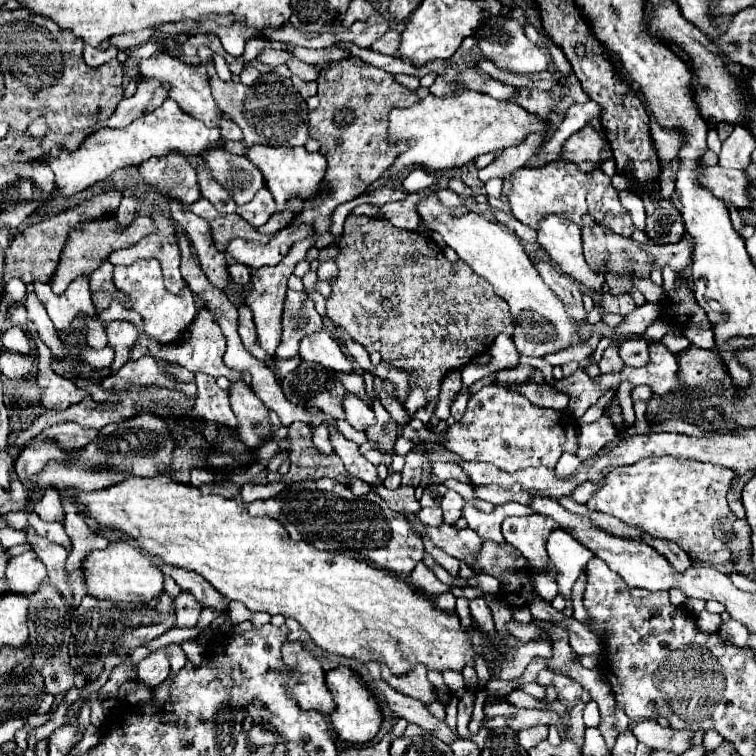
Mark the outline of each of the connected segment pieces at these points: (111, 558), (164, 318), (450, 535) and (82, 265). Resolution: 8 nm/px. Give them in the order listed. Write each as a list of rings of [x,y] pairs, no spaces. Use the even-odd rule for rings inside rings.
[[[127,540],[111,542],[105,550],[93,550],[83,560],[83,574],[87,582],[87,594],[97,600],[111,602],[149,602],[163,592],[163,574],[155,568],[147,556]]]
[[[137,260],[129,266],[115,266],[115,274],[113,274],[113,282],[119,290],[123,290],[131,302],[133,302],[133,310],[141,314],[143,324],[145,324],[145,334],[151,338],[157,338],[163,344],[171,344],[177,342],[181,338],[181,334],[191,326],[197,308],[195,308],[195,298],[191,294],[189,288],[183,290],[181,296],[171,294],[165,286],[163,286],[163,274],[161,274],[161,266],[157,260]]]
[[[441,524],[439,528],[431,528],[427,526],[427,536],[433,540],[435,546],[443,548],[449,556],[457,558],[457,560],[463,560],[471,570],[473,574],[479,574],[481,570],[473,568],[473,560],[477,558],[481,546],[483,546],[483,540],[473,532],[473,530],[457,530],[455,526],[449,526],[449,524]]]
[[[107,216],[107,218],[99,218],[95,222],[83,222],[83,226],[77,226],[75,230],[71,230],[69,238],[67,238],[67,246],[63,248],[63,254],[61,254],[61,260],[59,260],[59,266],[51,278],[51,288],[55,294],[63,294],[67,290],[67,286],[81,274],[91,274],[95,268],[99,268],[107,256],[113,252],[113,250],[119,250],[119,248],[129,248],[129,246],[135,246],[141,238],[145,238],[147,234],[155,232],[155,226],[151,222],[149,216],[137,216],[129,226],[125,226],[123,230],[117,230],[115,226],[115,216]]]

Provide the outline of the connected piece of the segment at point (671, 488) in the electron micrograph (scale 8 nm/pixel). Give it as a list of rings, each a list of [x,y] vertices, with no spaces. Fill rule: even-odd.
[[[661,456],[661,458],[645,458],[639,460],[631,466],[619,466],[613,472],[609,472],[603,478],[603,486],[593,494],[593,498],[587,502],[591,510],[599,510],[605,514],[615,516],[617,520],[625,522],[627,526],[635,526],[641,532],[647,532],[653,538],[661,540],[671,540],[679,548],[683,548],[693,560],[705,562],[705,564],[727,564],[731,562],[731,552],[719,538],[715,538],[713,526],[721,520],[727,518],[729,506],[727,506],[727,490],[731,484],[733,472],[723,468],[723,466],[711,466],[705,462],[697,460],[683,460],[683,458],[673,458],[673,456]]]

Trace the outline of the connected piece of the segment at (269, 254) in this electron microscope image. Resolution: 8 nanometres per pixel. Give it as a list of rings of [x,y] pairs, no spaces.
[[[293,226],[293,228],[285,228],[279,234],[275,234],[267,244],[259,244],[259,242],[243,242],[243,240],[233,240],[229,244],[229,248],[225,250],[231,258],[235,258],[237,262],[249,266],[249,268],[261,268],[261,266],[275,266],[285,254],[287,250],[299,242],[305,240],[307,236],[311,236],[313,226]]]

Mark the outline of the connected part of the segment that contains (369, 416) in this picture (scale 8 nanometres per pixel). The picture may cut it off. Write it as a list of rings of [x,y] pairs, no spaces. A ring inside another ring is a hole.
[[[347,394],[343,400],[343,408],[347,414],[347,422],[357,430],[357,432],[365,432],[369,426],[375,424],[375,414],[373,410],[359,398],[355,398],[353,394]]]

